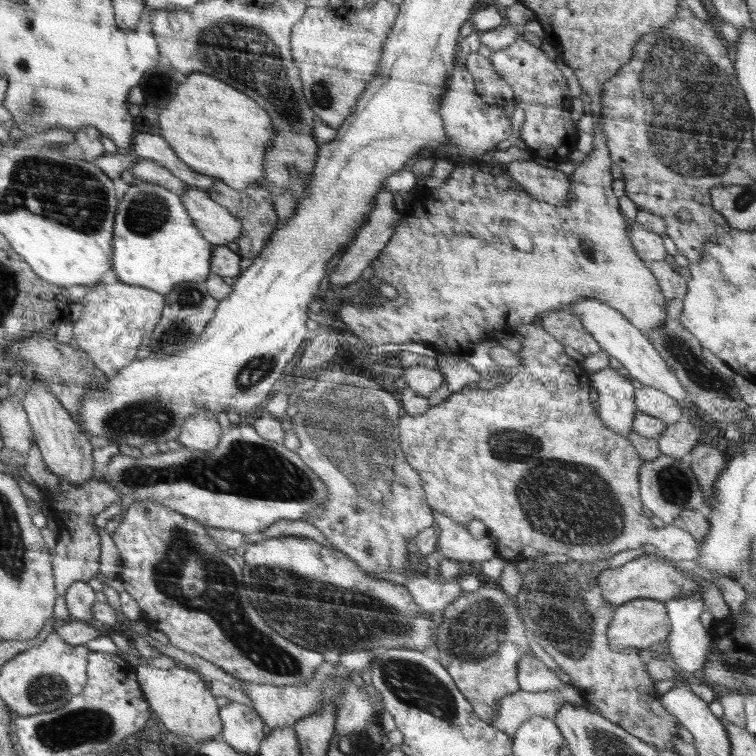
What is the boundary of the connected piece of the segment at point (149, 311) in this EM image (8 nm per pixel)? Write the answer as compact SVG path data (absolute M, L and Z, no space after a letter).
M114 282L113 284L94 285L91 291L81 300L83 308L77 321L73 320L73 338L78 343L78 349L86 352L92 358L92 363L108 378L114 379L126 365L132 363L137 358L137 352L143 347L142 340L150 339L151 332L161 317L161 312L165 303L165 296L134 284L125 282Z

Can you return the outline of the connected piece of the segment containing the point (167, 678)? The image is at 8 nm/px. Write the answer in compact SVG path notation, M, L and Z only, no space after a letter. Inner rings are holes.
M142 662L138 666L138 681L153 716L172 734L189 743L220 737L223 724L219 717L219 707L199 673L190 668L179 667L164 670ZM183 735L187 738L184 739Z

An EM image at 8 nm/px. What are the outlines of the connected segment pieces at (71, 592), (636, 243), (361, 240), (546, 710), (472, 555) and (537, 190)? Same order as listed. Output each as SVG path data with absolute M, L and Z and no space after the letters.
M85 581L74 582L66 589L63 597L73 620L96 624L91 611L92 605L97 601L94 591Z
M636 221L630 222L629 239L636 256L646 265L650 261L664 261L668 253L662 244L662 237L651 232Z
M384 189L377 194L373 211L369 214L367 223L358 231L353 242L345 249L334 271L329 275L329 288L333 286L345 286L362 276L362 270L371 266L371 262L379 255L379 252L388 244L394 229L400 220L401 213L394 207L394 194Z
M571 683L554 690L540 692L518 690L500 700L497 704L497 715L491 725L496 730L513 737L517 728L528 718L546 716L554 721L558 709L564 703L581 707L588 705L579 688Z
M433 511L433 515L441 530L435 551L444 560L484 562L498 556L496 545L488 535L474 538L466 524L454 522L438 511Z
M516 160L506 164L510 184L522 188L536 200L550 204L566 204L570 190L570 177L555 168L540 166L534 160Z

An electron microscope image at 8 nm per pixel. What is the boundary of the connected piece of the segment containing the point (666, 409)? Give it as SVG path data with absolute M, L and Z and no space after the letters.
M652 387L635 390L635 406L638 411L658 418L668 425L685 419L683 409L676 400Z

